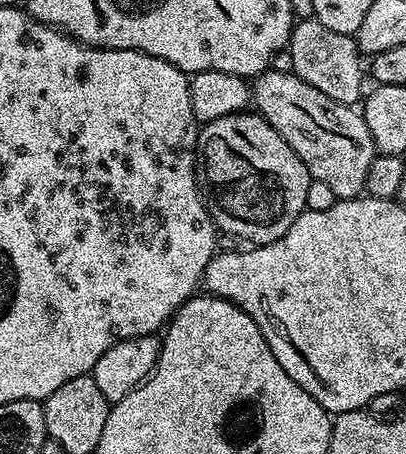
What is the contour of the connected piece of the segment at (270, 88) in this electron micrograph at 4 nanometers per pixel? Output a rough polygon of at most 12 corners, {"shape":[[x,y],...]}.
{"shape":[[272,69],[255,109],[340,200],[378,151],[359,109]]}

